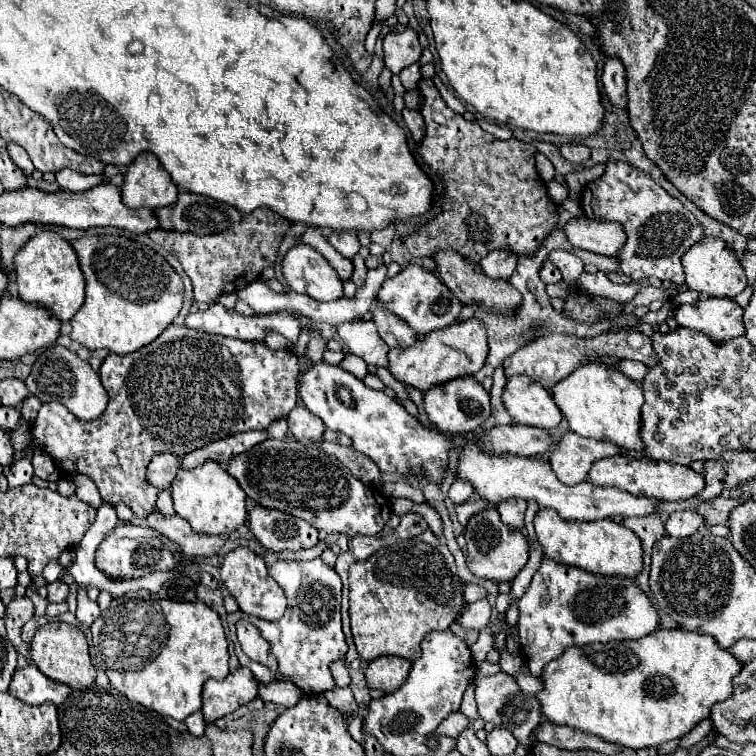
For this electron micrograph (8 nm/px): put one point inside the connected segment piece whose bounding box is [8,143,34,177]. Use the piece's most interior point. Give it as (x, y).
(17, 154)

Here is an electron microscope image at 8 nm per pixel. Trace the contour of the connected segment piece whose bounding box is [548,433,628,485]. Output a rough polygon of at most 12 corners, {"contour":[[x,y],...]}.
{"contour":[[564,433],[548,461],[564,485],[588,479],[594,461],[628,451]]}

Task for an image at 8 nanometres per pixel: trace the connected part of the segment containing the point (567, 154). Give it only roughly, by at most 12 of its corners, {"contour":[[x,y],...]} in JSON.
{"contour":[[566,143],[562,157],[574,165],[590,159],[586,145]]}

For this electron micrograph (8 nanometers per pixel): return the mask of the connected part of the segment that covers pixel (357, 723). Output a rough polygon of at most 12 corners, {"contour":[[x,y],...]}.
{"contour":[[362,717],[348,719],[348,731],[355,741],[364,743]]}

